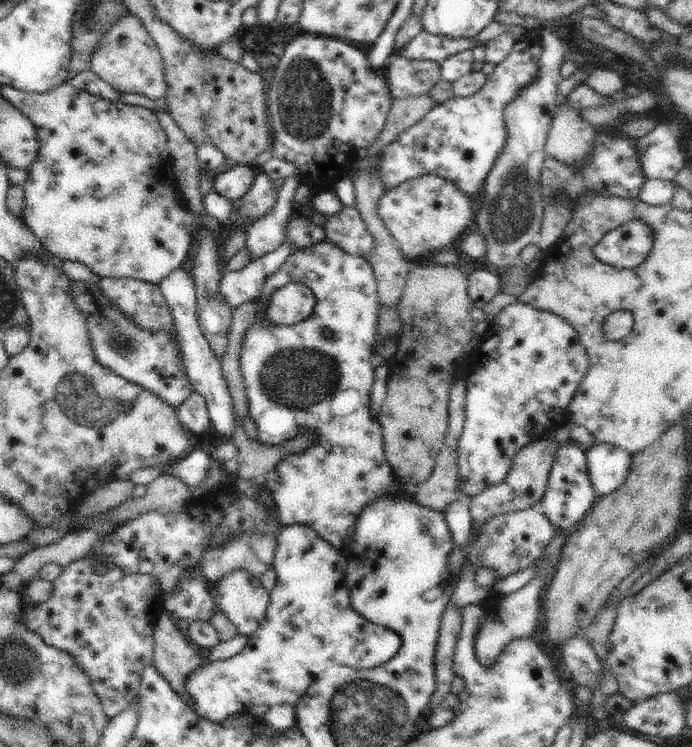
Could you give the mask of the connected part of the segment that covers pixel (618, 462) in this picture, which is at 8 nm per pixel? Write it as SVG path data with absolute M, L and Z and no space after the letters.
M594 443L585 448L587 471L598 497L610 494L628 478L632 454L612 443Z

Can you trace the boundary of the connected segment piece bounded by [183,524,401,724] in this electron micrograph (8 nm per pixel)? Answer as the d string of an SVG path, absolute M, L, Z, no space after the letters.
M293 524L280 528L275 539L277 540L277 545L274 553L273 569L276 571L277 579L274 588L269 592L270 598L267 614L260 623L260 626L249 636L247 645L242 652L223 661L206 663L188 675L183 685L189 694L190 701L196 704L196 708L193 710L193 719L196 717L207 718L212 722L222 724L223 720L230 716L230 714L236 714L236 712L238 714L248 713L251 706L258 704L268 704L270 707L274 705L292 705L295 707L304 694L306 694L308 687L312 684L316 675L331 665L346 665L355 669L373 669L387 663L400 650L401 638L395 632L372 624L370 620L366 620L360 614L356 614L356 610L352 610L352 606L350 606L351 592L345 583L346 559L337 548L334 548L329 542L320 538L320 535L314 529L310 529L309 526L304 525Z

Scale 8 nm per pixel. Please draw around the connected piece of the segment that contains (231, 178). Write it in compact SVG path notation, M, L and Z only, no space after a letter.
M239 165L214 175L213 189L229 201L240 200L254 184L258 170L251 165Z

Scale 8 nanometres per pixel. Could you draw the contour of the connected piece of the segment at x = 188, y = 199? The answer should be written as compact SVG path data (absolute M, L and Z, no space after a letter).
M158 109L154 114L167 134L168 150L171 154L173 173L178 182L178 189L182 201L196 214L205 212L203 194L200 192L201 173L198 162L197 146L182 132L177 122L172 118L169 111Z

